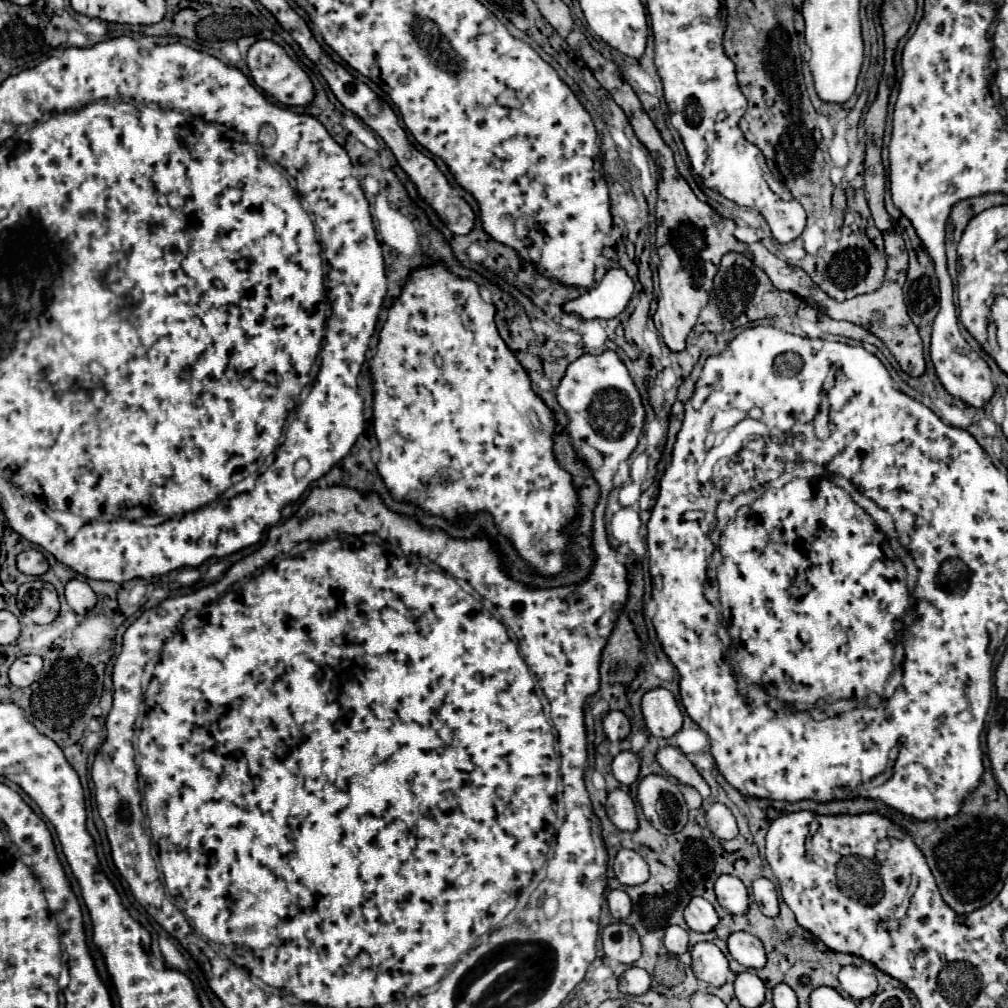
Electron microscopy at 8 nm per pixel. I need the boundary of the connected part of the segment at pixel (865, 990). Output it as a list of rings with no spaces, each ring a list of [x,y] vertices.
[[[846,965],[838,973],[838,981],[842,983],[842,989],[852,997],[852,999],[866,999],[872,997],[878,989],[878,981],[872,973],[866,973],[860,967]]]

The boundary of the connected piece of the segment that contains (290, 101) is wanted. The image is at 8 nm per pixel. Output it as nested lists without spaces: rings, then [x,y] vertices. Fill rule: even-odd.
[[[256,41],[246,57],[250,75],[254,79],[254,83],[266,91],[268,95],[272,95],[278,103],[294,107],[294,105],[308,105],[314,99],[314,85],[310,81],[310,77],[300,69],[300,65],[274,41]]]

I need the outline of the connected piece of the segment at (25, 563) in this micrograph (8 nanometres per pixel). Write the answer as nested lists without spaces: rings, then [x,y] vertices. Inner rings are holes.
[[[28,549],[28,551],[22,551],[18,555],[18,569],[24,573],[24,575],[32,575],[32,577],[38,577],[38,575],[44,575],[50,565],[46,561],[46,557],[40,553],[40,551],[34,551],[34,549]]]

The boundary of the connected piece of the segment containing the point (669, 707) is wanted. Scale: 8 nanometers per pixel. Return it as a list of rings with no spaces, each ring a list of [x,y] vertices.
[[[652,689],[642,697],[646,727],[654,737],[672,737],[682,727],[682,711],[668,689]]]

